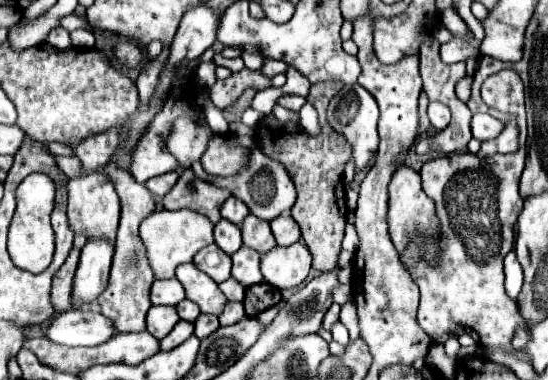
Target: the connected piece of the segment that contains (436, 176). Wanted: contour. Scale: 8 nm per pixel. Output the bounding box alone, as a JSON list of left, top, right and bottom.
[407,69,529,361]

